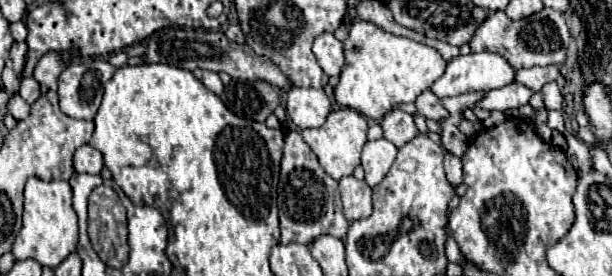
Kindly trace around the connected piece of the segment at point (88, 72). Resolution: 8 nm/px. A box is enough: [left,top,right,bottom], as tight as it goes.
[58,59,116,121]

